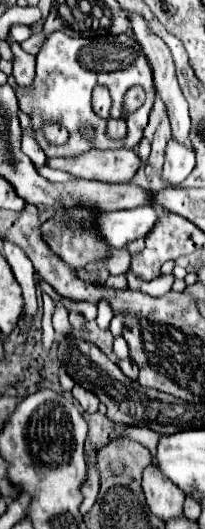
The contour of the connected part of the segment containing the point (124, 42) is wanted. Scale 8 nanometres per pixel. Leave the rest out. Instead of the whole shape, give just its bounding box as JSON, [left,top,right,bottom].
[16,31,156,159]

